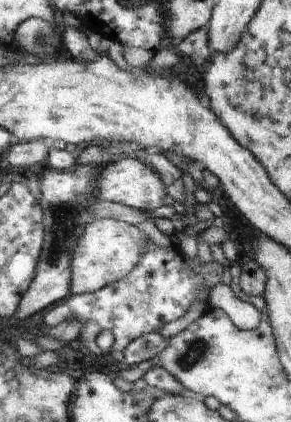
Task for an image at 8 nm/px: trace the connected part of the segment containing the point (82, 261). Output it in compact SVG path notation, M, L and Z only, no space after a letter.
M96 219L85 227L85 233L77 239L71 251L71 294L89 294L125 279L139 259L147 253L146 235L137 226L115 219Z

